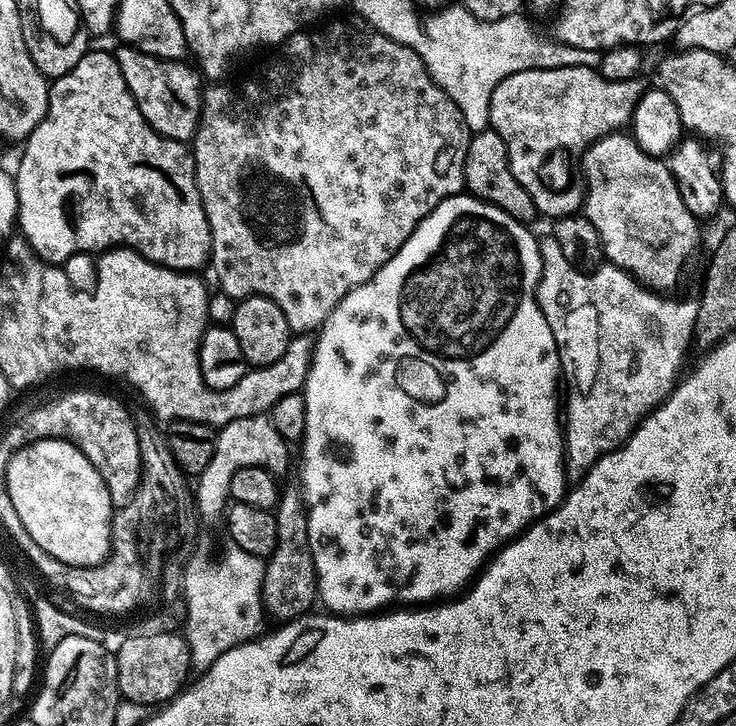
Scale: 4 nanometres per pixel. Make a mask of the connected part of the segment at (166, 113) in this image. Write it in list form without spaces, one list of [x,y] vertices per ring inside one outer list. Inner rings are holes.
[[[120,46],[117,49],[114,55],[122,70],[122,78],[126,78],[126,86],[146,122],[166,138],[191,141],[200,127],[202,107],[202,80],[197,69],[192,66],[187,68],[187,63],[178,60],[160,60],[137,48]]]

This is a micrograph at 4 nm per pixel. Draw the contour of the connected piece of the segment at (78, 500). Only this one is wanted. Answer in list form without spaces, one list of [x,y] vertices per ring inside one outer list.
[[[33,440],[7,457],[8,469],[2,484],[8,490],[10,502],[22,518],[28,534],[46,553],[72,567],[99,568],[112,554],[112,520],[114,505],[110,490],[98,474],[94,462],[68,440]]]

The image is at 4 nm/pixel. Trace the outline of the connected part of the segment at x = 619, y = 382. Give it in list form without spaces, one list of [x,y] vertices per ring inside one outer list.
[[[550,234],[540,240],[540,257],[542,258],[542,274],[540,275],[540,285],[536,291],[536,301],[540,303],[542,314],[546,314],[546,322],[550,322],[550,330],[554,334],[556,345],[560,348],[560,370],[563,383],[566,385],[566,415],[562,420],[564,475],[569,481],[575,482],[582,479],[591,470],[594,462],[598,462],[603,456],[626,443],[628,437],[632,435],[632,431],[642,423],[645,416],[672,393],[672,389],[676,387],[678,377],[681,375],[680,367],[684,364],[684,355],[687,354],[688,348],[693,347],[692,335],[698,318],[699,303],[695,299],[663,300],[660,297],[663,295],[659,291],[644,287],[635,276],[631,276],[616,264],[604,262],[595,271],[576,268],[570,262],[566,262],[566,254],[562,254],[562,246],[558,246],[558,242]]]

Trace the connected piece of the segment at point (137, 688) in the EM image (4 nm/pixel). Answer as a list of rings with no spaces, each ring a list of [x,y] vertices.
[[[144,630],[139,634],[131,634],[125,640],[120,640],[118,646],[120,646],[120,649],[115,649],[114,652],[116,658],[116,681],[120,687],[120,695],[123,697],[123,699],[134,702],[135,704],[143,704],[145,706],[151,706],[151,704],[156,704],[152,706],[163,706],[167,704],[169,700],[179,696],[185,685],[189,683],[190,675],[188,676],[188,672],[191,673],[193,671],[192,651],[190,650],[187,639],[185,639],[181,633],[179,636],[179,634],[176,632],[145,632]]]

